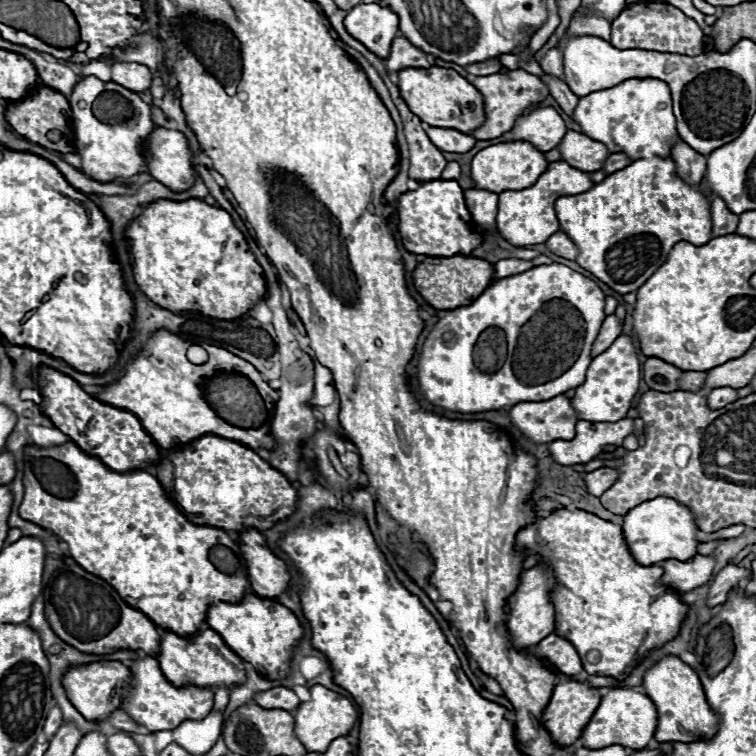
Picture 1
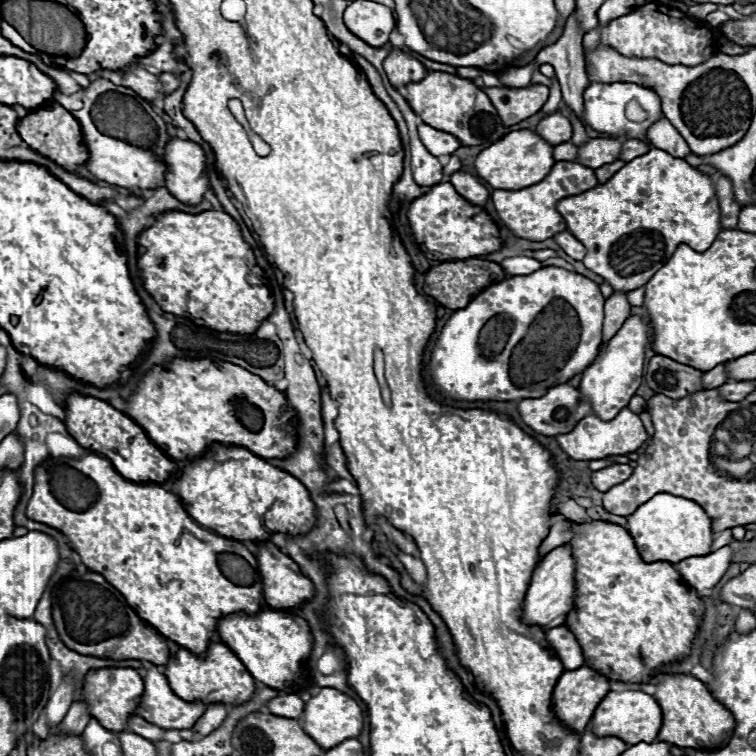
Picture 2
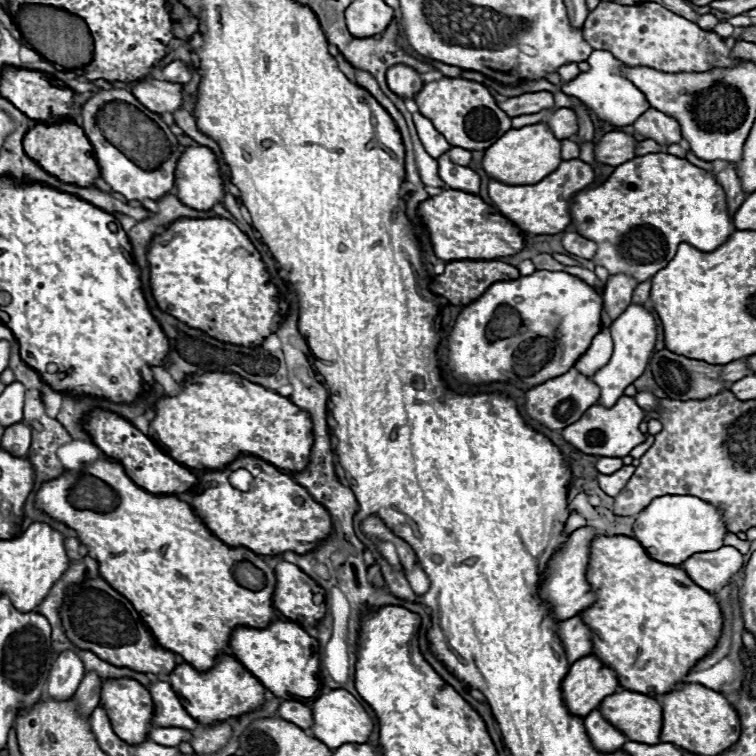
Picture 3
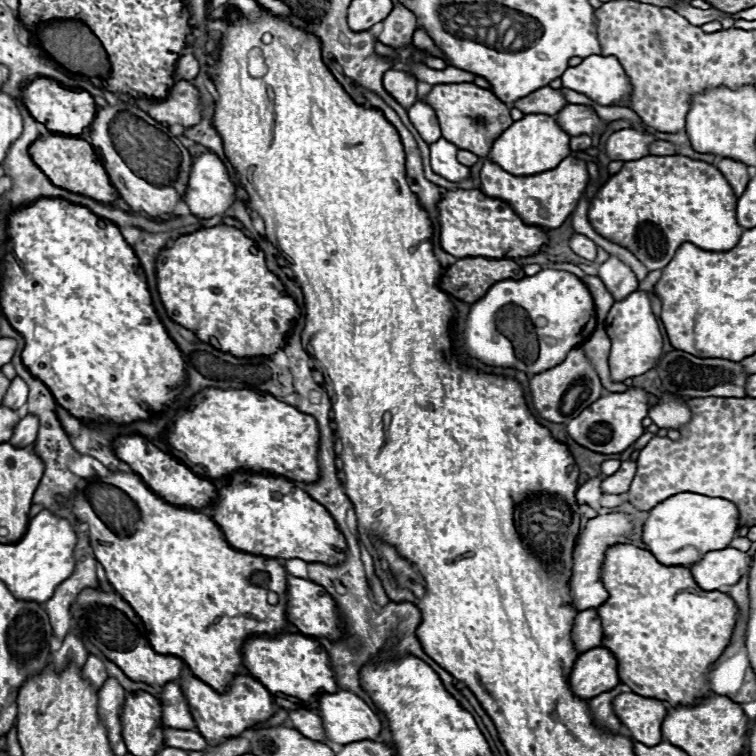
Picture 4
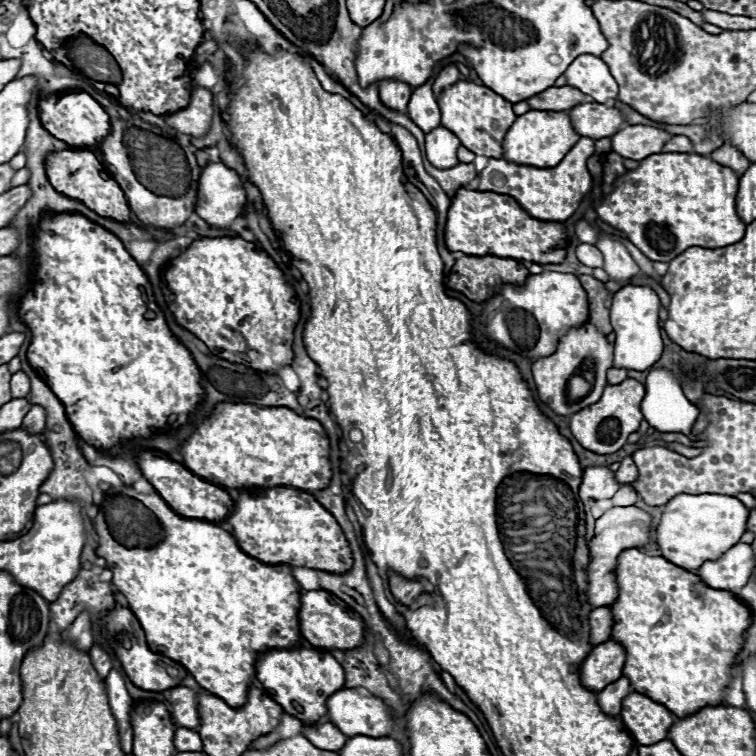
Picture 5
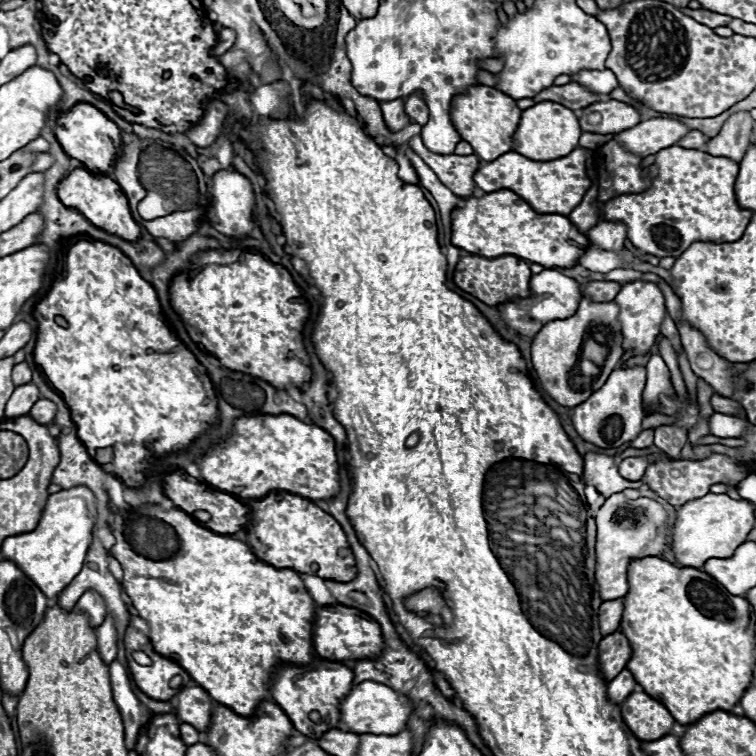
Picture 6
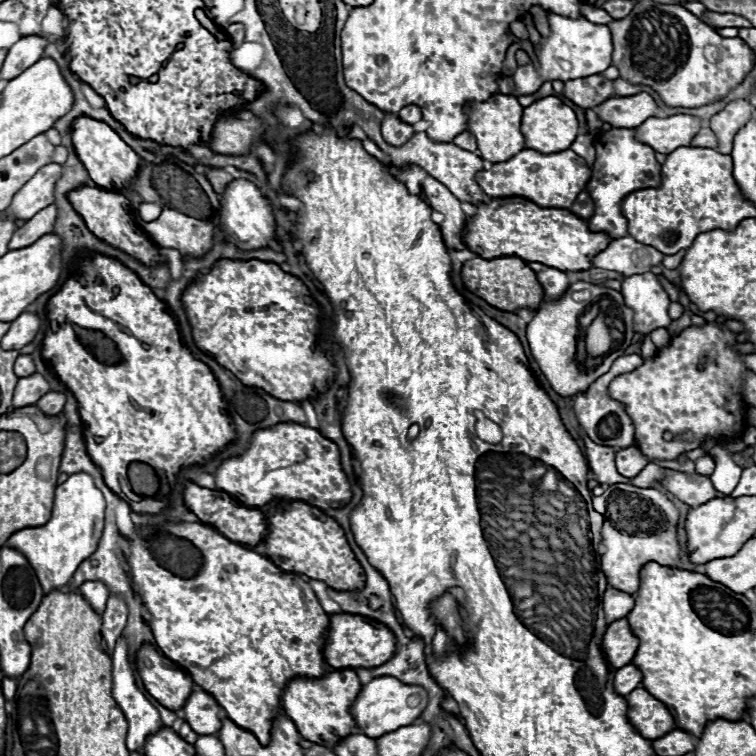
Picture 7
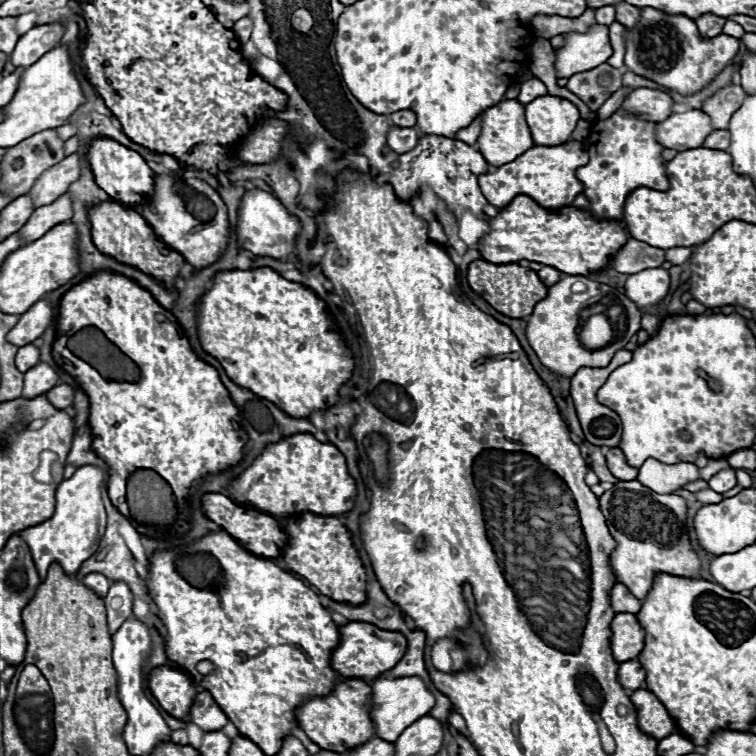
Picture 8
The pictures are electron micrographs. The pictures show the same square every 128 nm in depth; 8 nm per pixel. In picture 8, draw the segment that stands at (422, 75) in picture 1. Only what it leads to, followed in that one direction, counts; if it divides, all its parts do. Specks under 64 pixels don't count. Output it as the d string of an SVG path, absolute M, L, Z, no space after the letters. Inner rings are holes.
M502 100L482 112L482 132L478 136L478 148L488 164L500 166L508 164L508 160L516 160L520 152L526 152L534 146L530 128L524 120L524 104L518 100Z

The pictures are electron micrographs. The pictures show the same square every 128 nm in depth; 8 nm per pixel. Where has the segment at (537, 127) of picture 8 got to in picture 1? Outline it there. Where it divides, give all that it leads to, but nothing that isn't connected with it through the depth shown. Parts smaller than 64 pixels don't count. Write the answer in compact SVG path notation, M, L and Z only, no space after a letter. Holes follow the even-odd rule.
M512 140L512 142L500 142L494 146L488 146L480 150L472 160L472 180L476 182L476 188L488 190L488 192L504 192L504 190L520 190L530 188L546 170L548 160L544 158L544 152L536 150L530 142L524 140Z

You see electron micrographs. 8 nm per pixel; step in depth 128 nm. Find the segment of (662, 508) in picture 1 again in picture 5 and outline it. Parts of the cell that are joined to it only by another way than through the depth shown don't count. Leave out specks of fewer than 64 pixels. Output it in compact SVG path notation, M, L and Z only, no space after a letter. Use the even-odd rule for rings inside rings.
M680 494L664 506L660 524L656 528L656 542L668 562L684 570L696 570L706 560L716 560L728 548L738 544L740 536L746 532L746 520L748 508L734 496Z

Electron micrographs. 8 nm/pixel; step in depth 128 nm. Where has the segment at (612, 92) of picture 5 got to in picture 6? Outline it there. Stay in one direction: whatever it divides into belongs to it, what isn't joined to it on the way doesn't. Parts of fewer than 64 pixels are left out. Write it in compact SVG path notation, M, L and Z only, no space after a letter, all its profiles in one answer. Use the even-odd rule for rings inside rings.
M584 70L572 76L572 80L580 80L580 84L600 94L610 94L614 88L618 88L618 80L610 70Z

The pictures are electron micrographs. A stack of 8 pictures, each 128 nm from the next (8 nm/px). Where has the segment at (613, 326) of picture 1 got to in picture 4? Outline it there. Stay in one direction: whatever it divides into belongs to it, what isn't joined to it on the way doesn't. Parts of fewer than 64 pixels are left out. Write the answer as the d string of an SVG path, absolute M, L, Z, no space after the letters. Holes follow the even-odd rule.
M608 256L608 260L600 264L598 276L606 284L614 300L622 300L624 296L628 296L628 292L634 292L638 288L638 280L630 266L626 266L616 256Z

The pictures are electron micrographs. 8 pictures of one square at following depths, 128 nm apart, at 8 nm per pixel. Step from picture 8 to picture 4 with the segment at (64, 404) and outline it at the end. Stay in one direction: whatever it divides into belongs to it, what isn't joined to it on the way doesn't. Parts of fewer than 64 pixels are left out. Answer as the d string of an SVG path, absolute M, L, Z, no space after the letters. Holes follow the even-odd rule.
M26 414L18 422L18 426L14 428L14 434L12 434L12 438L8 442L14 444L14 446L30 446L36 440L36 436L38 436L38 428L40 428L38 416Z

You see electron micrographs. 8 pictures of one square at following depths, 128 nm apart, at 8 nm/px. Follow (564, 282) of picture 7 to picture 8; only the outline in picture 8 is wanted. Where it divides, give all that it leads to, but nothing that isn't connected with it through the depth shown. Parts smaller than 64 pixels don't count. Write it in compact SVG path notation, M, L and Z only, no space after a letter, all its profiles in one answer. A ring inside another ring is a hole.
M544 266L544 268L538 272L538 276L540 276L540 280L542 280L546 286L552 286L552 284L556 284L556 280L560 280L560 272L558 272L556 268L552 268L552 266Z

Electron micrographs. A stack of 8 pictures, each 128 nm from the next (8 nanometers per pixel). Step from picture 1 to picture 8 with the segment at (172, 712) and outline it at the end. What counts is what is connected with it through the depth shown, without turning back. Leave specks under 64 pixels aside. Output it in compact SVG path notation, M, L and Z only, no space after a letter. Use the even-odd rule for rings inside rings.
M204 690L194 698L194 704L190 708L190 722L200 726L204 732L210 732L222 730L228 724L228 718L224 716L222 708L212 700L212 694Z

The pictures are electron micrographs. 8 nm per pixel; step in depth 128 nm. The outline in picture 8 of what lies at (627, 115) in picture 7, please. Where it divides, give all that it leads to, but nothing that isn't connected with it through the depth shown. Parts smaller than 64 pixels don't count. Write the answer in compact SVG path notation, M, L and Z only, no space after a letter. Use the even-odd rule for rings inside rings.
M636 88L622 104L626 112L632 112L652 122L666 120L672 114L672 106L674 106L674 100L668 92L652 90L652 88Z

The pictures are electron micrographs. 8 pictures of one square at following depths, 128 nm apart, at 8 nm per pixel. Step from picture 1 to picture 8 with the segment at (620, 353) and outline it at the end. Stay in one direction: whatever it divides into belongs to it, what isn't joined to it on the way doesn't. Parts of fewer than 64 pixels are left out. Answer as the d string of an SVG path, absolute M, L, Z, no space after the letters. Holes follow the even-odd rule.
M646 268L642 272L630 274L626 280L626 296L638 306L638 308L648 308L648 314L656 314L660 318L666 316L666 312L656 312L654 306L664 300L668 294L668 284L670 276L668 270L664 268Z

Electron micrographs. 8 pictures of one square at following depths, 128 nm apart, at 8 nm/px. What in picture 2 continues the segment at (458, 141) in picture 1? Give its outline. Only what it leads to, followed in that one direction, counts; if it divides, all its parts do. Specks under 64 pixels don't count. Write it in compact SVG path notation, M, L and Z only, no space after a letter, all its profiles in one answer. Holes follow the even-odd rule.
M424 122L418 124L418 134L420 134L420 140L422 144L428 148L430 154L434 156L444 156L444 154L452 154L456 152L462 144L448 132L440 132Z

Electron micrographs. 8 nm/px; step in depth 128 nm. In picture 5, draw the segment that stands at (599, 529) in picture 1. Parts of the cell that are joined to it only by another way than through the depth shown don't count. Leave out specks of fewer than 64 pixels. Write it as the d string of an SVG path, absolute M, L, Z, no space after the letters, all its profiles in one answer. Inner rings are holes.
M630 548L630 550L624 550L618 558L618 568L616 568L616 580L618 580L618 586L620 586L620 594L616 598L616 602L610 606L612 608L612 616L614 616L614 626L612 626L612 640L620 642L626 650L626 664L624 664L624 676L630 680L630 684L636 688L636 692L644 694L644 696L650 696L652 700L664 704L670 712L674 712L678 718L686 718L686 716L692 716L696 714L698 710L702 710L704 706L718 706L718 704L726 704L726 688L728 684L732 682L732 676L734 676L734 660L738 656L738 652L742 650L744 646L744 632L750 624L750 610L746 608L746 604L742 604L732 592L726 592L726 590L714 590L710 588L708 584L704 584L704 580L684 568L678 568L674 566L672 562L668 562L666 558L662 556L648 556L636 548Z

